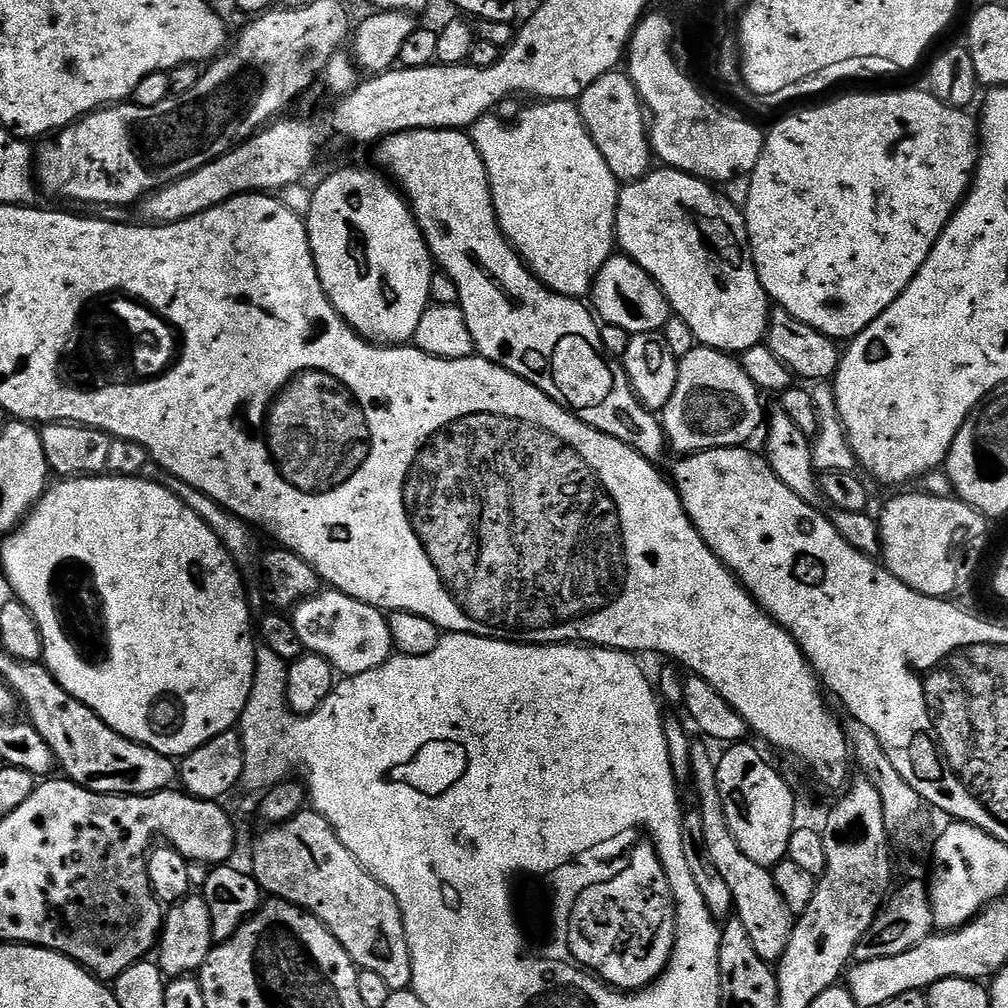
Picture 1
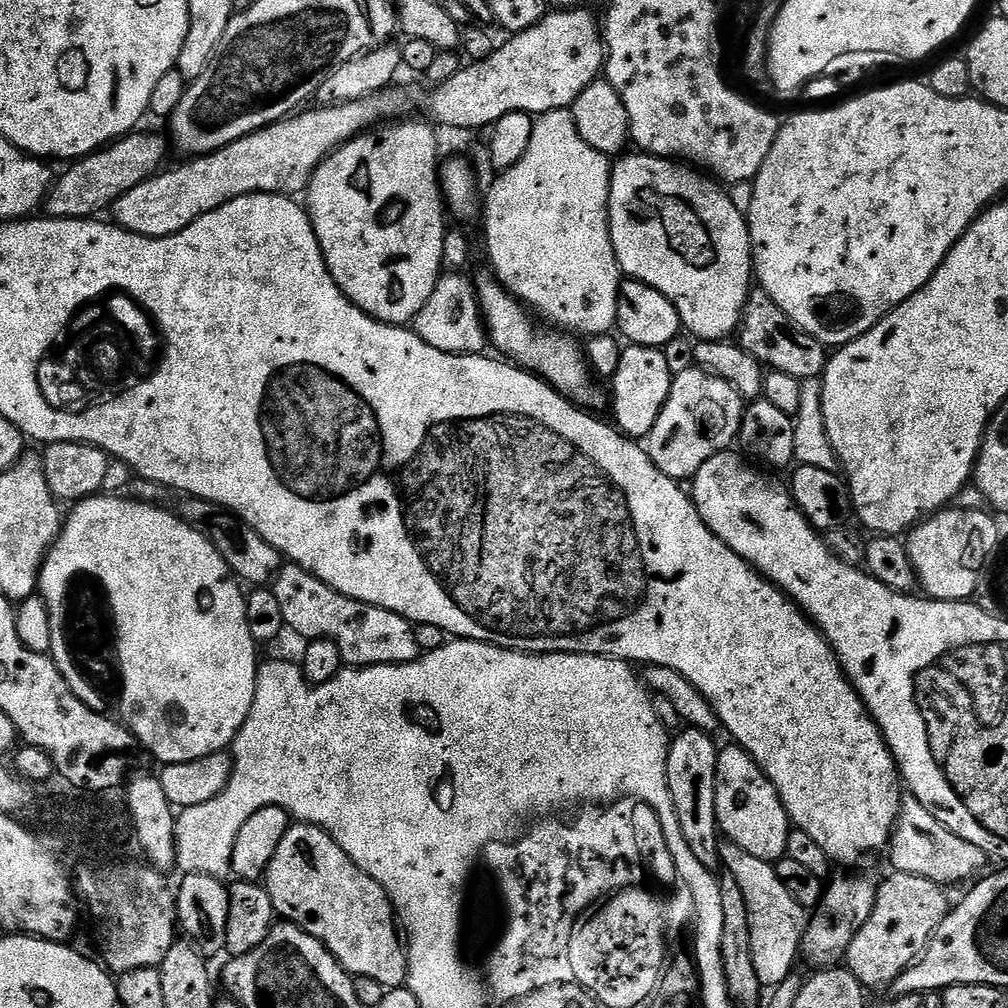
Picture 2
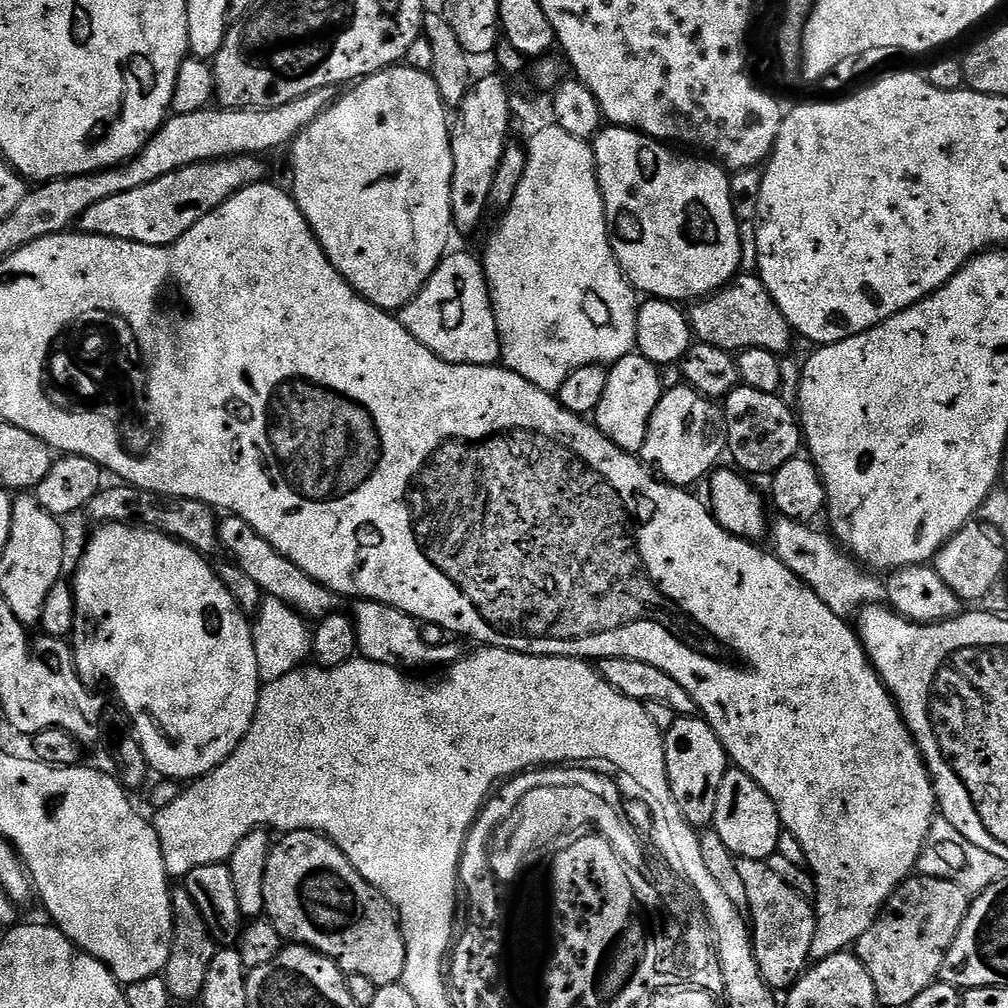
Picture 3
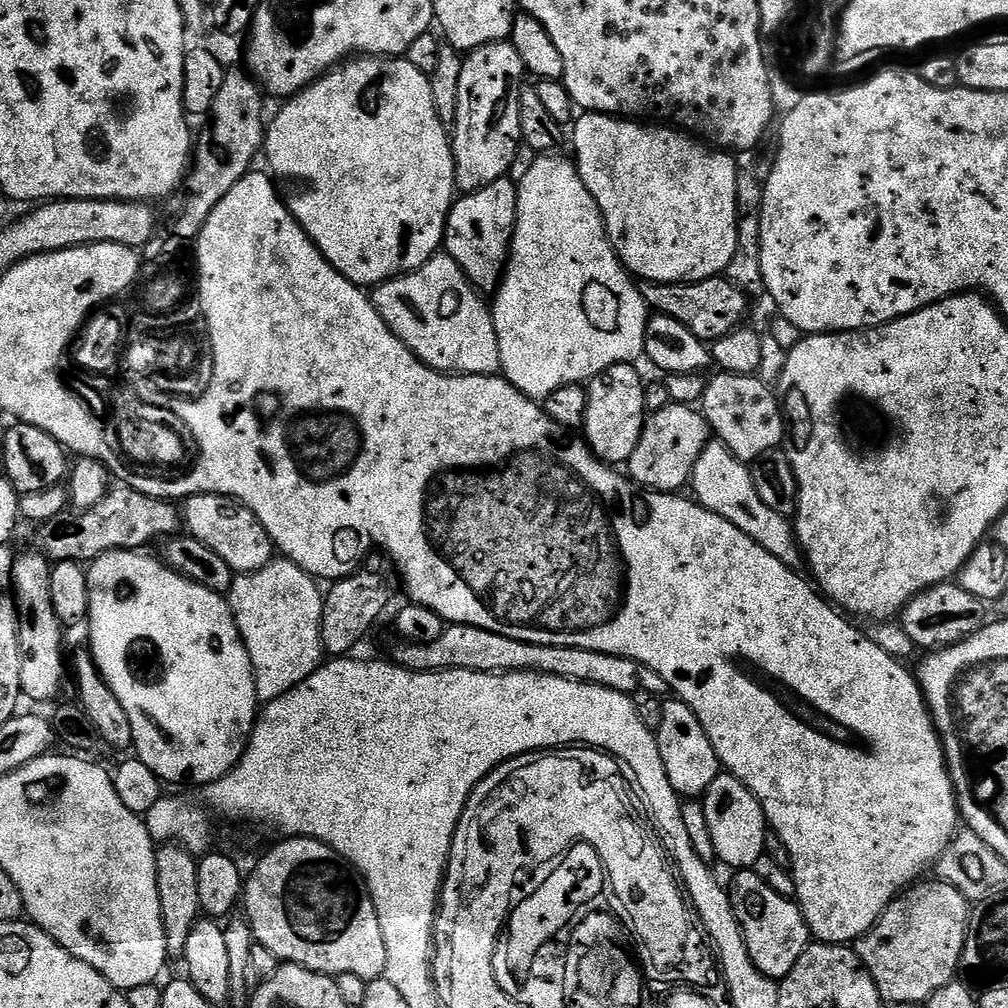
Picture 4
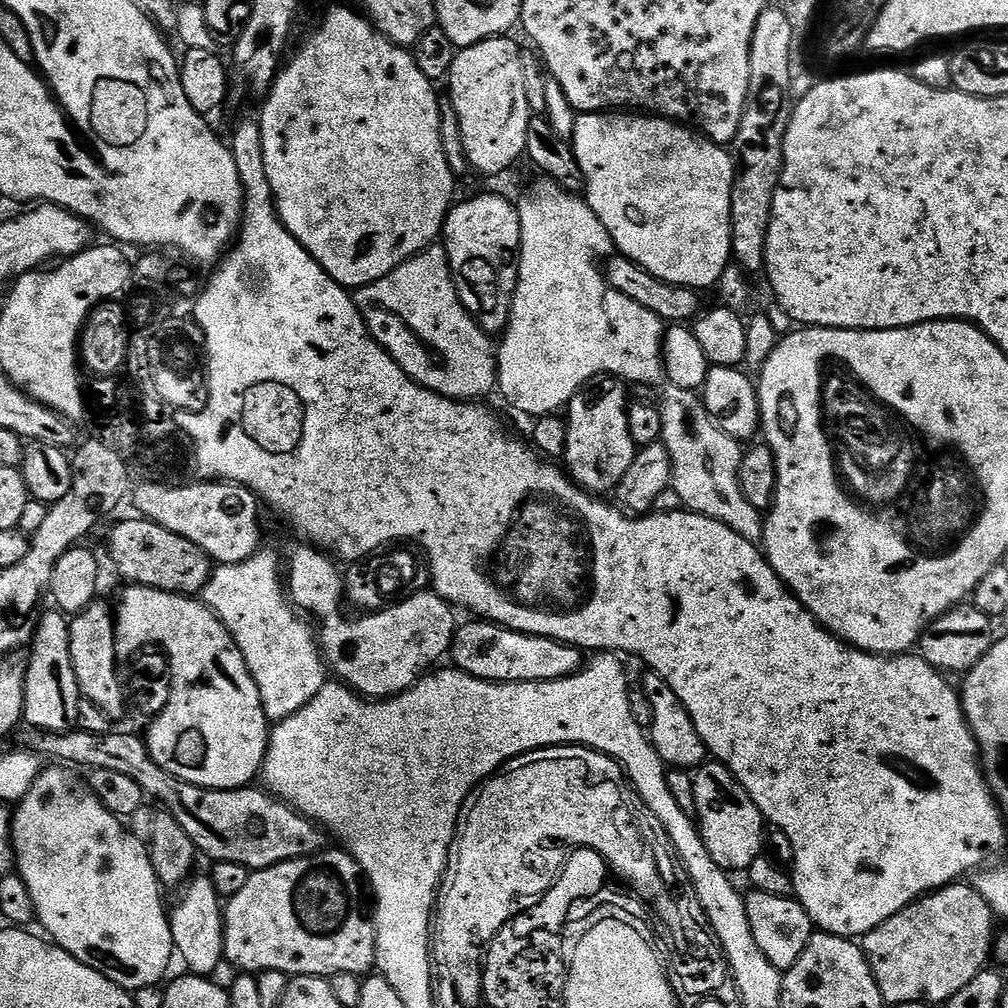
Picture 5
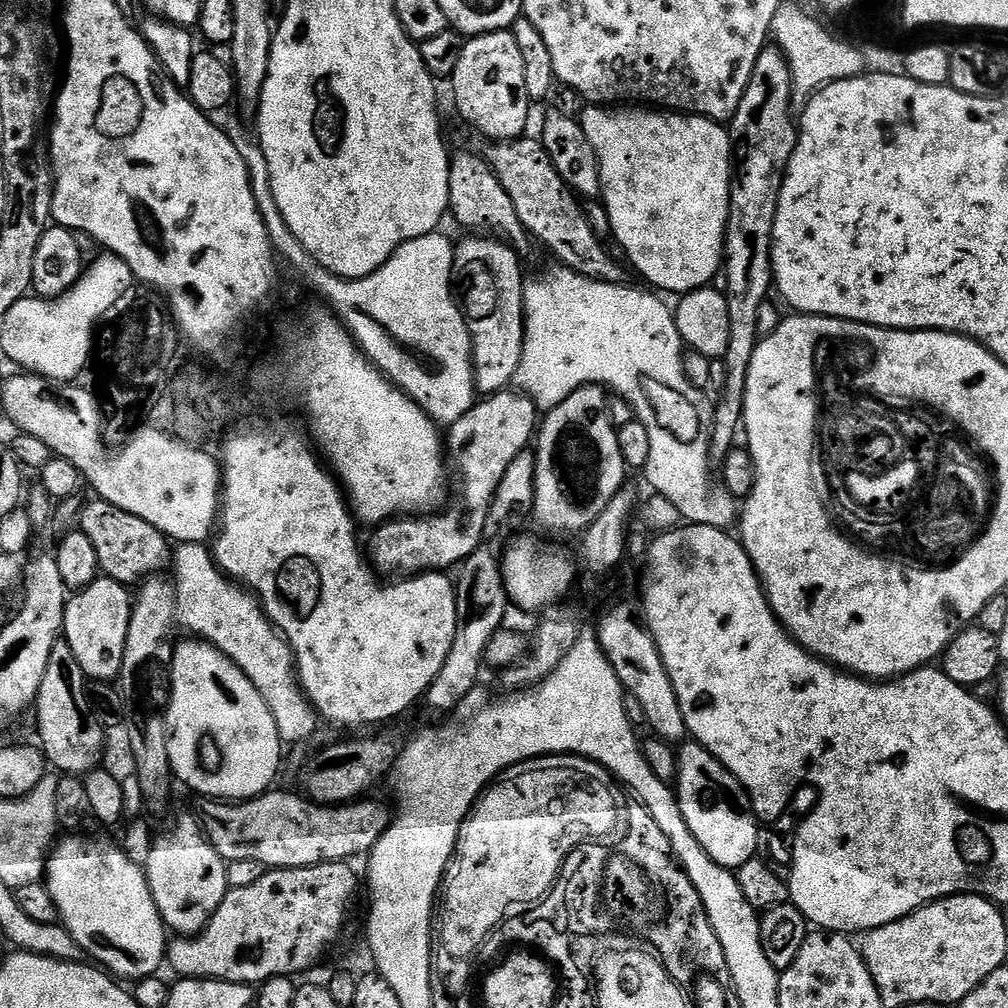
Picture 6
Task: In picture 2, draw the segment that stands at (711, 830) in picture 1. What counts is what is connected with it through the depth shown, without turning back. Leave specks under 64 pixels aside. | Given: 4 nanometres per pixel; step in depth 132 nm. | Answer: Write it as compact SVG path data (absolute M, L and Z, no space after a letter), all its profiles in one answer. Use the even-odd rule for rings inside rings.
M731 842L721 843L720 862L723 871L738 882L738 890L742 890L742 898L746 898L746 910L750 918L750 954L754 962L754 970L758 974L758 982L765 989L773 990L785 982L787 976L797 967L796 959L802 956L804 931L808 929L809 913L782 886L775 867L762 858L754 858L754 854L746 854L742 846Z

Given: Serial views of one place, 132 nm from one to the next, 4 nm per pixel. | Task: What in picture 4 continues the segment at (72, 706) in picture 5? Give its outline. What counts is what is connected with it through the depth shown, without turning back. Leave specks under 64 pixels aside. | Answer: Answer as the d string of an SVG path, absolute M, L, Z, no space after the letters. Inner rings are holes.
M34 552L24 554L12 564L12 588L20 615L18 650L22 653L22 693L32 700L52 700L60 692L66 672L64 632L58 614L54 614L54 598L50 598L52 564L47 556Z

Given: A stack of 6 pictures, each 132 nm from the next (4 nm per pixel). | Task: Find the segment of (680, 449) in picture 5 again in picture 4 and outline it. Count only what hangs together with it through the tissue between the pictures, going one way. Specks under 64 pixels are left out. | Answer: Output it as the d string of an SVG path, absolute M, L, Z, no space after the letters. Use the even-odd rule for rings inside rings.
M713 439L702 450L692 471L691 488L693 492L691 495L697 504L718 514L726 522L738 526L742 534L758 542L762 550L774 554L778 562L782 562L790 569L795 569L796 563L801 563L802 553L800 544L796 540L793 521L789 517L770 510L770 506L766 506L766 502L758 498L758 490L754 490L751 467L734 456L723 441Z

